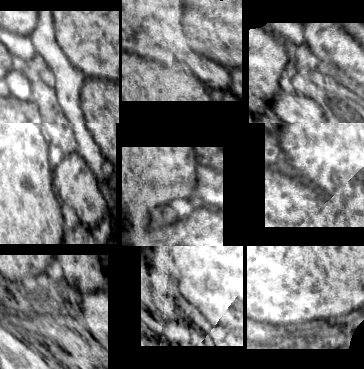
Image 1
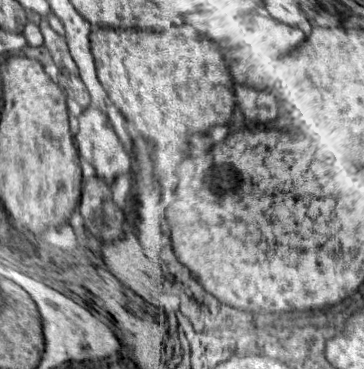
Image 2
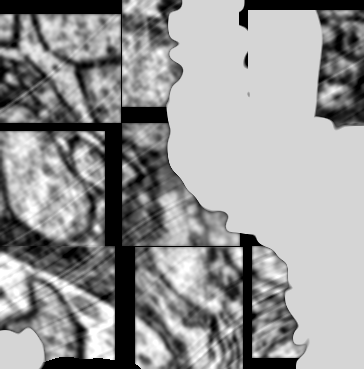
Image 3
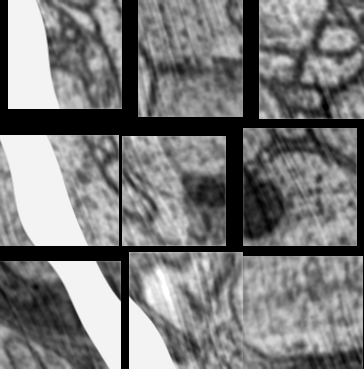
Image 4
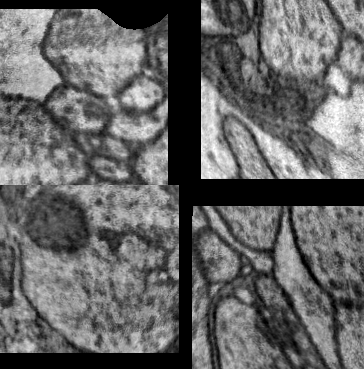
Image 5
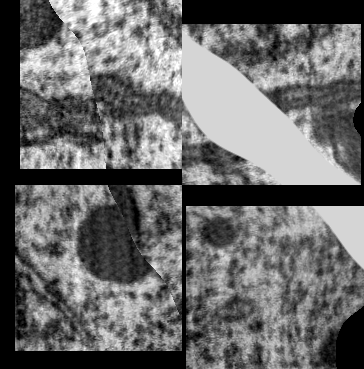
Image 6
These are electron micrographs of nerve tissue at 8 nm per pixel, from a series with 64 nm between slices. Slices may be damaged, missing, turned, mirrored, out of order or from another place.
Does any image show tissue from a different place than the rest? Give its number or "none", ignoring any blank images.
6

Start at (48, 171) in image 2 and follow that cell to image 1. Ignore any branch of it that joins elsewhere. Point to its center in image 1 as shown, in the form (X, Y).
(14, 202)

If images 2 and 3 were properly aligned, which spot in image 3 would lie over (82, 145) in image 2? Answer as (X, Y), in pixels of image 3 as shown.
(77, 173)

